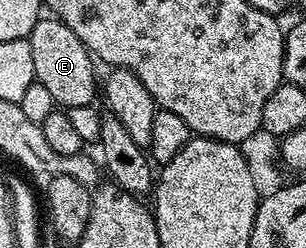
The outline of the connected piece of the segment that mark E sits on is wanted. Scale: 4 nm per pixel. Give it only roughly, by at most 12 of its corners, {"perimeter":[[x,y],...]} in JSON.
{"perimeter":[[57,20],[30,33],[34,81],[67,111],[100,94],[90,49]]}

